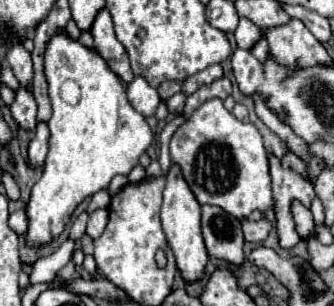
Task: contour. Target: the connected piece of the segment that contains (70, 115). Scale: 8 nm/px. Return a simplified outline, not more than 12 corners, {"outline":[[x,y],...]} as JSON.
{"outline":[[65,28],[45,48],[53,116],[29,244],[153,142],[121,78]]}

